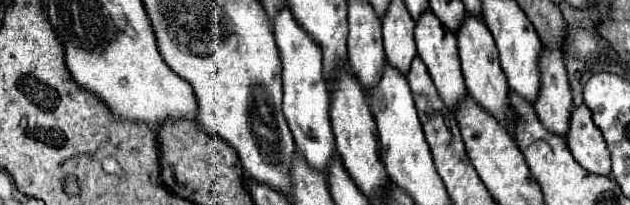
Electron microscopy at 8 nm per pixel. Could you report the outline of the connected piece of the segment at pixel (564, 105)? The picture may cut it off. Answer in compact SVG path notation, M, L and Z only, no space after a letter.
M542 50L540 70L542 70L542 88L534 104L534 110L548 132L566 138L572 116L572 90L568 84L562 52Z

